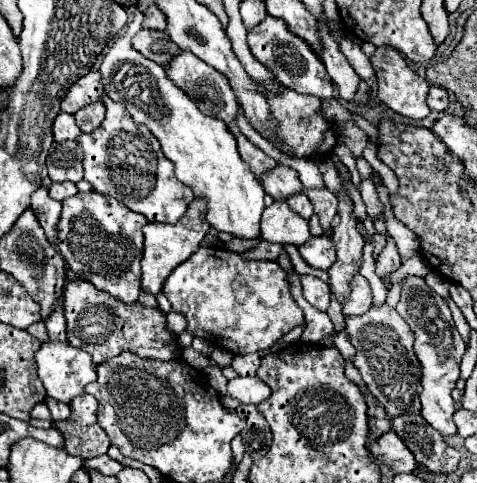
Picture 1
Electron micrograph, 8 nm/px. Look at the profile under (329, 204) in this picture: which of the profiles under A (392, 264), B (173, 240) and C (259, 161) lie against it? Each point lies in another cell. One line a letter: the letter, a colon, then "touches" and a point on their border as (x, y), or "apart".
A: apart
B: apart
C: apart

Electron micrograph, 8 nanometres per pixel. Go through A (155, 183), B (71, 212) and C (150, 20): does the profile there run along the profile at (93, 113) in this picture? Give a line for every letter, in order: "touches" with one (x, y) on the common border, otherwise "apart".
A: touches (101, 120)
B: apart
C: apart

